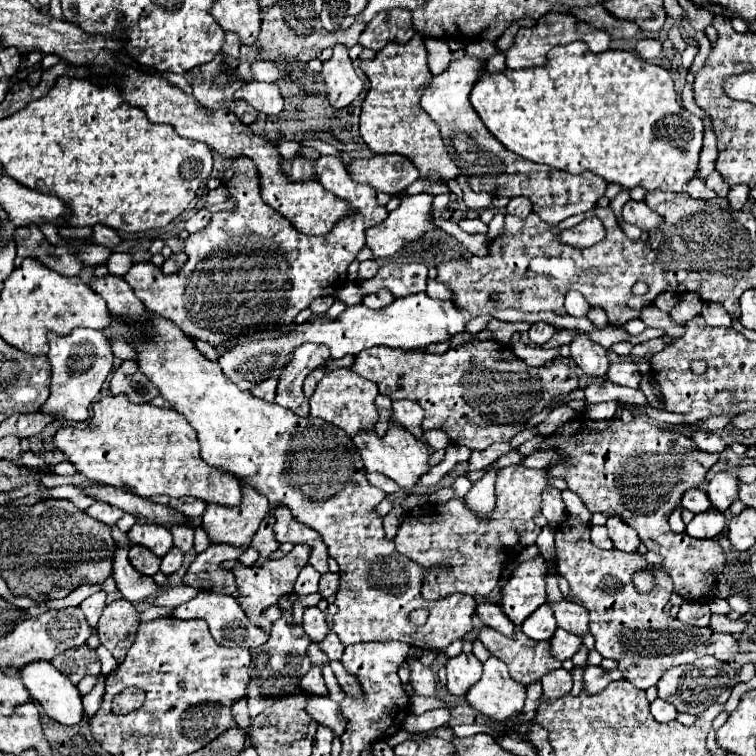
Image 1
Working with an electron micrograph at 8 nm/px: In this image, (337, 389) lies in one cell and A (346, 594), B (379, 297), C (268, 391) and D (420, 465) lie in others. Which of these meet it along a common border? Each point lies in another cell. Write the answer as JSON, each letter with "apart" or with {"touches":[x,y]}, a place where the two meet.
{"A":{"touches":[332,424]},"B":"apart","C":"apart","D":{"touches":[363,431]}}

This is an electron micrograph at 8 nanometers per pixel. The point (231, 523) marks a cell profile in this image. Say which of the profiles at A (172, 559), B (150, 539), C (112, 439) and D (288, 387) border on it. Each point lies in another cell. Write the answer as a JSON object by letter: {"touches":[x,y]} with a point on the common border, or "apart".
{"A":"apart","B":"apart","C":{"touches":[228,505]},"D":"apart"}

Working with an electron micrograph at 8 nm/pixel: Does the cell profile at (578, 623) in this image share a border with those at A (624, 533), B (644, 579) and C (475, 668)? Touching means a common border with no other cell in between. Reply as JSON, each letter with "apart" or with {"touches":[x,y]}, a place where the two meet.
{"A":"apart","B":"apart","C":"apart"}

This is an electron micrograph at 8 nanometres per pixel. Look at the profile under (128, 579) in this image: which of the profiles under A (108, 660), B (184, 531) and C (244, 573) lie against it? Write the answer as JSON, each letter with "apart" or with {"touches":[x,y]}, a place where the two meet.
{"A":"apart","B":"apart","C":"apart"}

